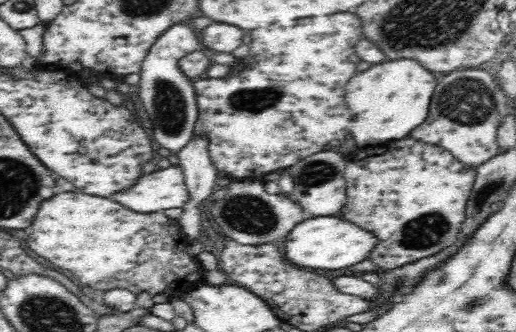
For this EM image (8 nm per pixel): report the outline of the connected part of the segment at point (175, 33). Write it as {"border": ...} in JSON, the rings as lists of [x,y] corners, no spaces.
{"border":[[[184,23],[167,28],[167,31],[161,33],[151,46],[139,72],[137,96],[151,120],[151,135],[159,147],[171,151],[167,158],[171,165],[175,166],[179,165],[178,151],[182,150],[194,136],[193,127],[199,115],[193,88],[194,79],[185,76],[179,68],[179,61],[185,55],[203,49],[195,32],[196,29]]]}

